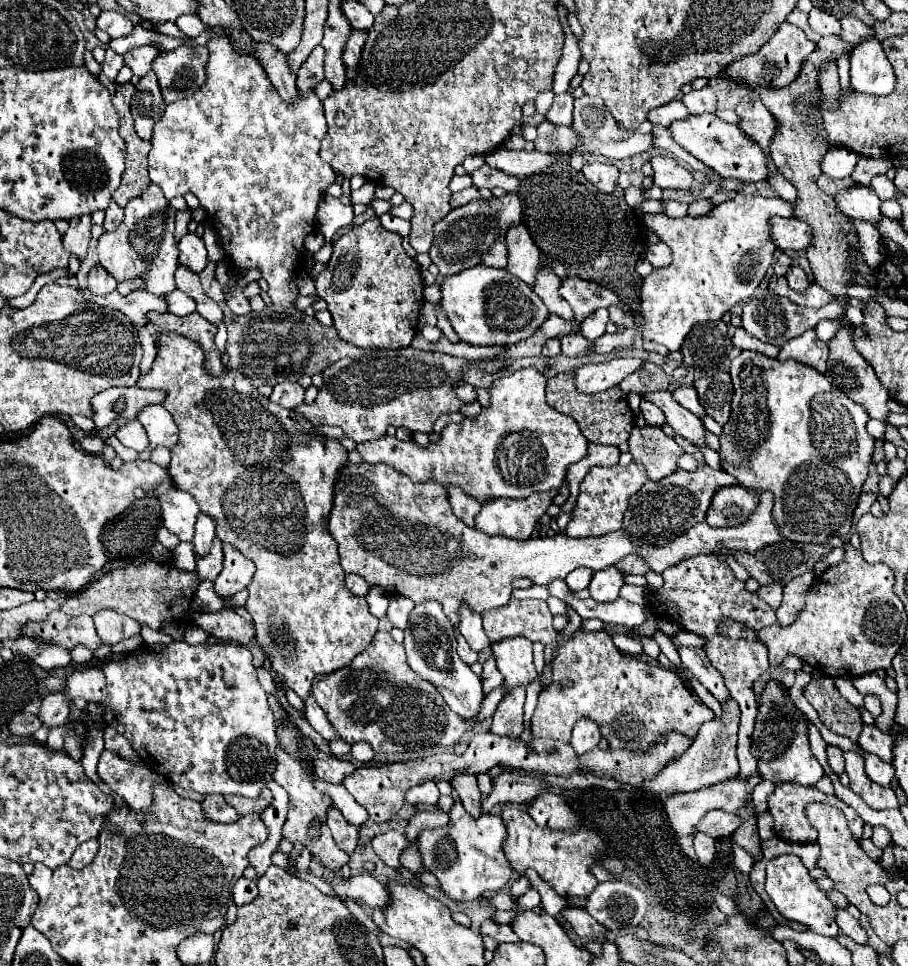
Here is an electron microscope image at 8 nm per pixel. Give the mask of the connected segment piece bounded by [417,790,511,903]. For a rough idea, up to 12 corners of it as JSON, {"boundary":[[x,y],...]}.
{"boundary":[[457,803],[443,829],[421,831],[423,867],[455,903],[511,877],[501,817]]}

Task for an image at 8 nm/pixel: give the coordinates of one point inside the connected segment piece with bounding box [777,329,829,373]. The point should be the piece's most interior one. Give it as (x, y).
(807, 349)

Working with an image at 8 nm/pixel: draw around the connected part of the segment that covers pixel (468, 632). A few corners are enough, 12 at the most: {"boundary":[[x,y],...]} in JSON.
{"boundary":[[461,607],[459,633],[475,653],[489,647],[481,615]]}

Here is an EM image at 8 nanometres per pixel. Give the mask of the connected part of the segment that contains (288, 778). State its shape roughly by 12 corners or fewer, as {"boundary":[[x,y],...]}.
{"boundary":[[281,747],[273,779],[289,793],[283,839],[337,873],[349,855],[327,827],[331,799]]}

